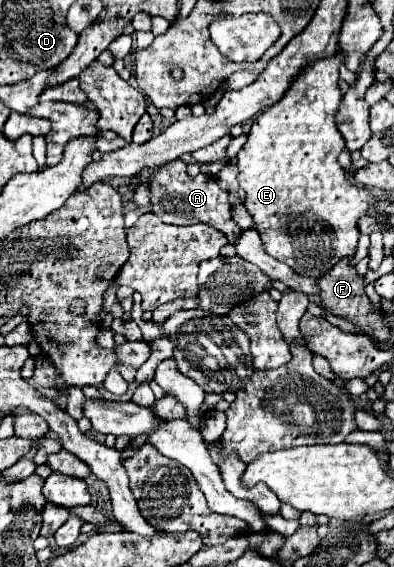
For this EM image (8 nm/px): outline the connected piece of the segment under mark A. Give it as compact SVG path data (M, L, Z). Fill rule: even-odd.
M174 159L170 163L158 165L158 167L148 167L142 169L136 177L134 183L128 187L128 193L134 193L140 185L148 185L150 191L150 205L152 205L152 213L158 215L164 223L170 225L194 225L194 223L208 223L210 227L216 227L218 231L222 231L228 239L232 239L232 235L236 235L236 231L242 231L234 221L232 221L232 205L228 203L228 193L222 191L218 187L218 183L214 181L214 177L210 175L196 175L190 177L186 173L186 163L182 159Z

